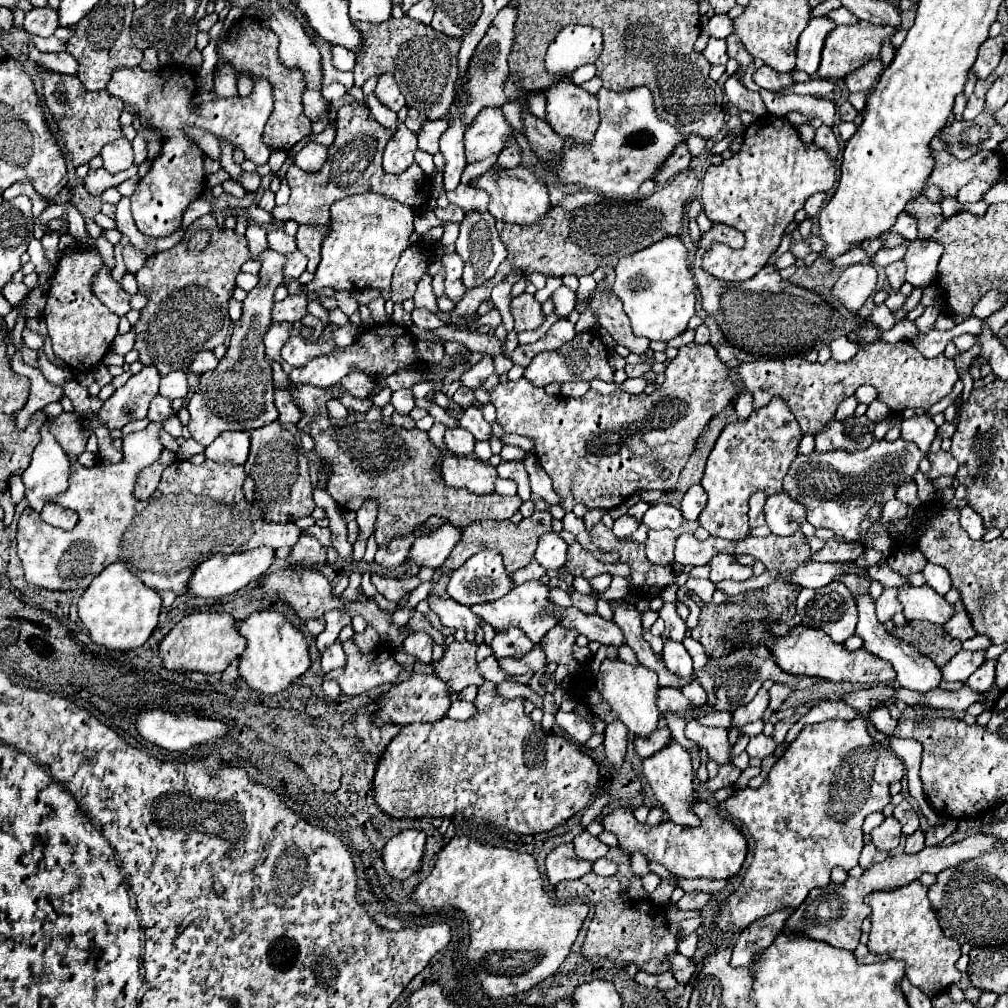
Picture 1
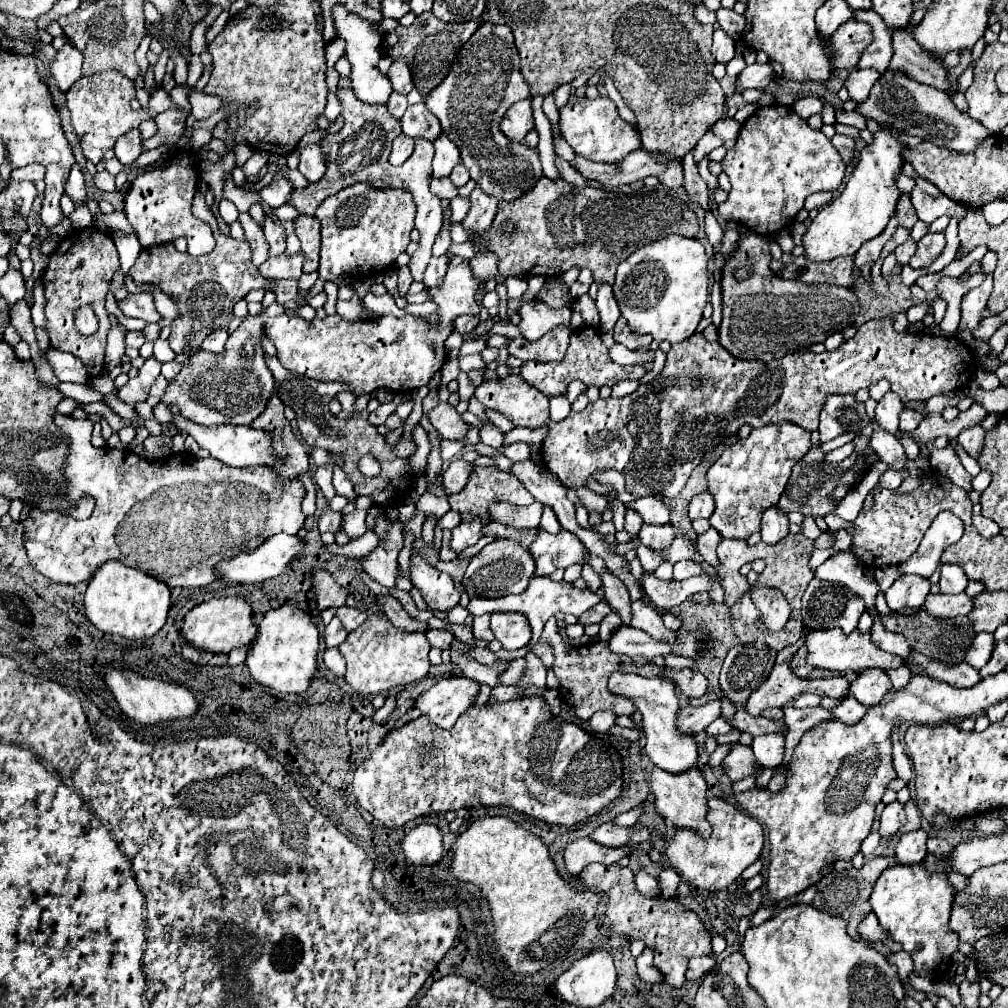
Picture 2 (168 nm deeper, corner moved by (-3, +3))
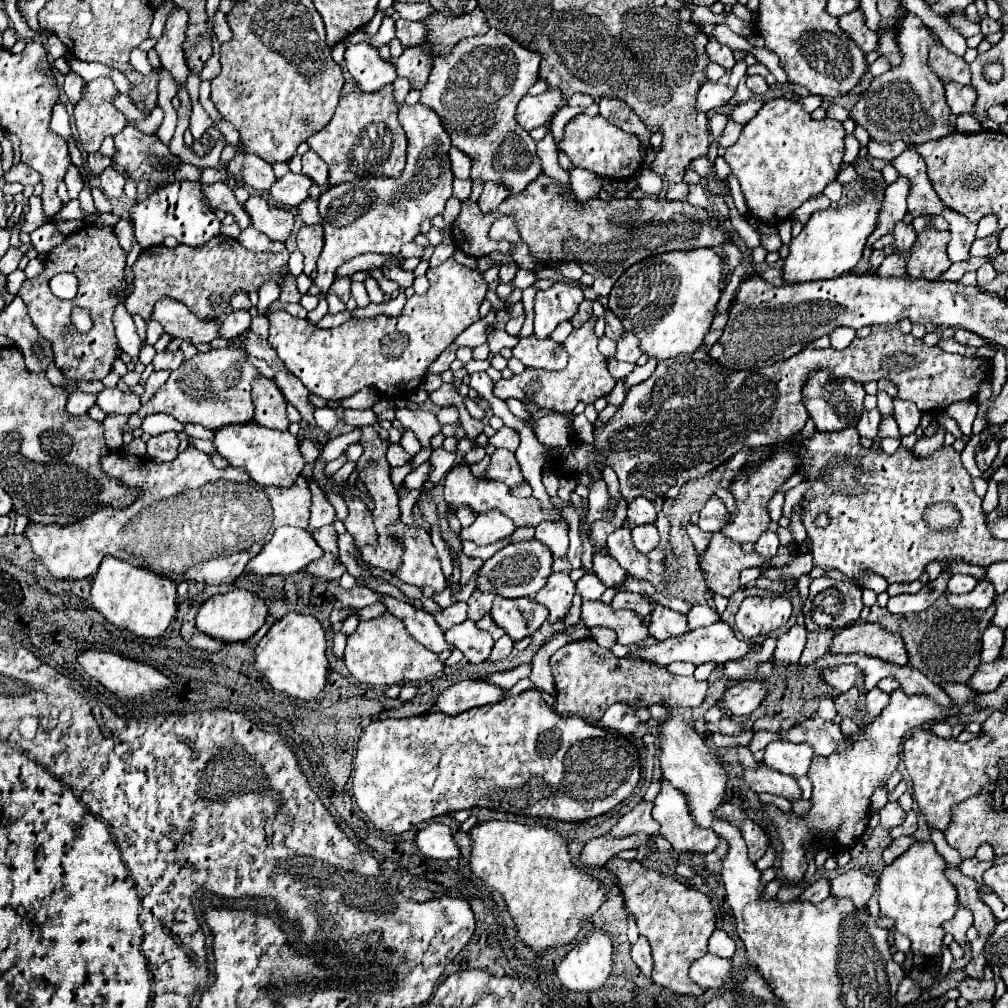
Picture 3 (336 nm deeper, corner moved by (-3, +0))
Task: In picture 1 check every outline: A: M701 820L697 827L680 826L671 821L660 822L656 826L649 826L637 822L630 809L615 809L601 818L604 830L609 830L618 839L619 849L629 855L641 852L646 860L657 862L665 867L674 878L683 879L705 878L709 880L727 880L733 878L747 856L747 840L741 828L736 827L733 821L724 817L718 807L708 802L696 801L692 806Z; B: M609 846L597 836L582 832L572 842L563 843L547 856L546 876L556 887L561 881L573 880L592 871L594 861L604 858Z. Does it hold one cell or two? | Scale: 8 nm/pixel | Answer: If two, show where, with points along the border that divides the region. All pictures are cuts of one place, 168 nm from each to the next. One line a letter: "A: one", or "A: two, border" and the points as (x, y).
A: one
B: two, border (573, 841), (572, 844), (576, 856), (579, 859), (593, 861)

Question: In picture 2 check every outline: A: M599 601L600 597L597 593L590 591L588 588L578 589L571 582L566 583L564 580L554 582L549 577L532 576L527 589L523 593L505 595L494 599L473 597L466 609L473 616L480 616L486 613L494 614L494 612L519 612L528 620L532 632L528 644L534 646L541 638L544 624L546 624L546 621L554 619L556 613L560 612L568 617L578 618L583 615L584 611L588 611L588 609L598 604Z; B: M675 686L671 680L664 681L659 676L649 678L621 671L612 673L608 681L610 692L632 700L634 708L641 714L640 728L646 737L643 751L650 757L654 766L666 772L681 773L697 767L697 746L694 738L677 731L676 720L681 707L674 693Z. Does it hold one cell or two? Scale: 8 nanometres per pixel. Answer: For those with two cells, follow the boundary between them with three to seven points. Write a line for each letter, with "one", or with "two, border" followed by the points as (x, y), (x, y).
A: one
B: one

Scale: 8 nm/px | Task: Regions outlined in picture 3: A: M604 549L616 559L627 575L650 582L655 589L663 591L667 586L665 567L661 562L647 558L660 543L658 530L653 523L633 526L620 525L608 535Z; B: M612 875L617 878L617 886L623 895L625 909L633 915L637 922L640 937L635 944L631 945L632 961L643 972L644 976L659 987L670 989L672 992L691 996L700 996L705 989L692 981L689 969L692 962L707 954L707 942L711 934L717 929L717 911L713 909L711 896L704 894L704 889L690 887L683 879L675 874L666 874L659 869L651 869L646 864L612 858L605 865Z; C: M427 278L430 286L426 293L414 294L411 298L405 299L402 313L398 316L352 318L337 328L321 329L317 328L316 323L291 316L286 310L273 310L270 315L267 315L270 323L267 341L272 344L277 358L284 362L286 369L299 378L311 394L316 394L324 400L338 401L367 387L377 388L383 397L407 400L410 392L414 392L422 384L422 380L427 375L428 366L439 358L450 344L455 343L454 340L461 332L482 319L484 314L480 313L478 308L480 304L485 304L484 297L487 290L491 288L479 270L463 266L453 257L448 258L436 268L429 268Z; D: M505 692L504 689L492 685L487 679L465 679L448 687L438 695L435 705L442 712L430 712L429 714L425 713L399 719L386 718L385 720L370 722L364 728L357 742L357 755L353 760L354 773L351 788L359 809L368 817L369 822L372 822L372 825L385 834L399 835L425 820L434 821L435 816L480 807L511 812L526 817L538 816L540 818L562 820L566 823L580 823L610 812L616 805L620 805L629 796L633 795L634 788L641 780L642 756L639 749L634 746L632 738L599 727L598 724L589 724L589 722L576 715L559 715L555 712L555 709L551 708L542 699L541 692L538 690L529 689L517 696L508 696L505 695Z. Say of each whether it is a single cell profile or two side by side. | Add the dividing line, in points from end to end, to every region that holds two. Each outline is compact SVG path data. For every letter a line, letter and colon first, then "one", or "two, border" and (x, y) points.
A: two, border (631, 529), (630, 539), (632, 544), (646, 555)
B: two, border (640, 935), (643, 935), (649, 943), (652, 956), (651, 976)
C: one
D: two, border (505, 695), (500, 701), (472, 707), (454, 715), (442, 712)

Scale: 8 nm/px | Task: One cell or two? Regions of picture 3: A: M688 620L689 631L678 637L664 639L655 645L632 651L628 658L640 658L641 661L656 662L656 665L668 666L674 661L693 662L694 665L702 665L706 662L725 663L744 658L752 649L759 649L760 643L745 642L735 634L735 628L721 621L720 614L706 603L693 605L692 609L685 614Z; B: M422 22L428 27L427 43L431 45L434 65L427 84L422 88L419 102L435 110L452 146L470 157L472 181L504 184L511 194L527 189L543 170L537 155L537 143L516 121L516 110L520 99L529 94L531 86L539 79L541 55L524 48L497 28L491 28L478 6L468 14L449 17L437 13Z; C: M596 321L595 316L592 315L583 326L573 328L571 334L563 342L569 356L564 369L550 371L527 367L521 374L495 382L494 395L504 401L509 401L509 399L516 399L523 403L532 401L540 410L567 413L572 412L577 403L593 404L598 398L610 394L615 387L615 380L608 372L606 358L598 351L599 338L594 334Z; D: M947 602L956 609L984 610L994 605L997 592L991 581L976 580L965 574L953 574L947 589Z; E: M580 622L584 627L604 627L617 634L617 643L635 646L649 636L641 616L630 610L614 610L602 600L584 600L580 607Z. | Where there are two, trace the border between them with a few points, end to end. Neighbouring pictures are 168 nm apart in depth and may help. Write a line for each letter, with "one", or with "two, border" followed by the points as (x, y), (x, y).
A: two, border (720, 621), (718, 620), (710, 625), (700, 626), (689, 631)
B: two, border (491, 29), (482, 35), (464, 37), (445, 55), (438, 54), (434, 57)
C: one
D: two, border (978, 581), (970, 591), (960, 594), (948, 593)
E: one

